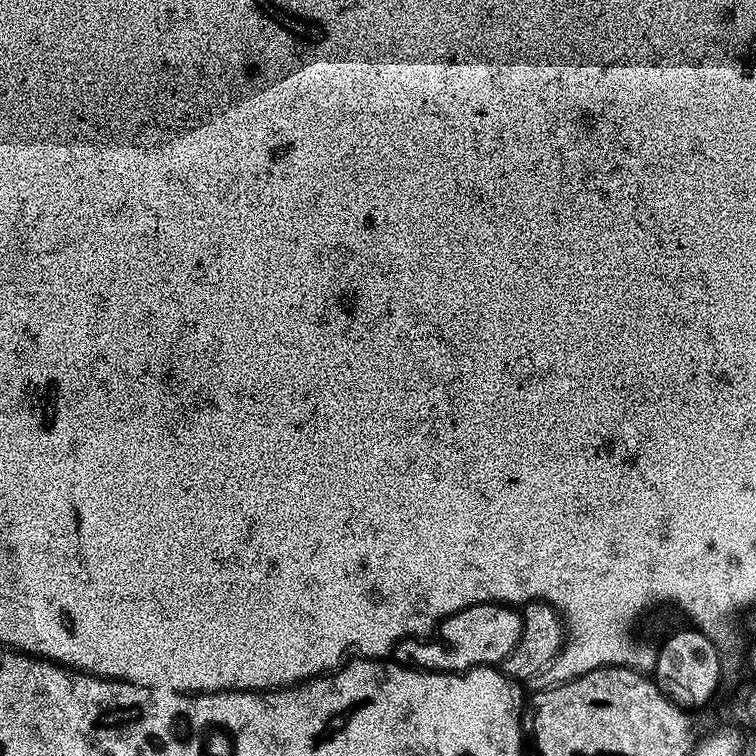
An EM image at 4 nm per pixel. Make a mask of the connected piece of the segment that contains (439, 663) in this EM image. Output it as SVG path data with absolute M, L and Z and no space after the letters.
M475 604L450 614L423 638L408 636L405 640L398 641L390 656L397 664L404 664L408 668L422 668L425 672L458 672L463 674L470 668L483 668L503 663L505 657L512 652L520 636L521 613L519 611L505 605Z

